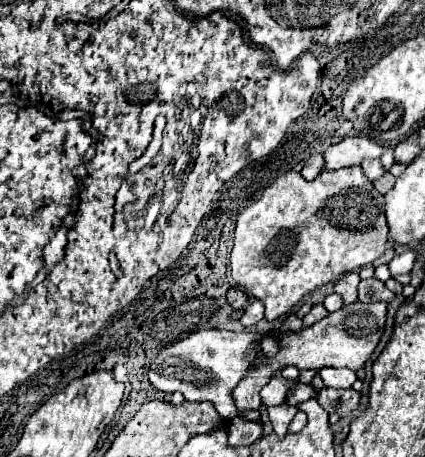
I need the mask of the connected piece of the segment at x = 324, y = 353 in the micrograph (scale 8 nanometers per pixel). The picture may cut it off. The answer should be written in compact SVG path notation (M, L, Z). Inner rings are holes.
M355 301L351 305L343 305L339 311L329 313L325 319L317 321L311 327L303 327L301 331L287 333L279 341L279 353L273 357L265 357L263 351L255 357L255 367L241 379L241 385L233 389L233 399L237 405L237 411L247 409L261 409L259 391L263 385L271 381L271 377L277 371L283 371L285 367L293 365L299 371L303 369L323 369L323 367L347 367L347 369L361 369L367 361L367 357L377 347L383 327L385 327L385 315L387 305L385 303L361 303Z

